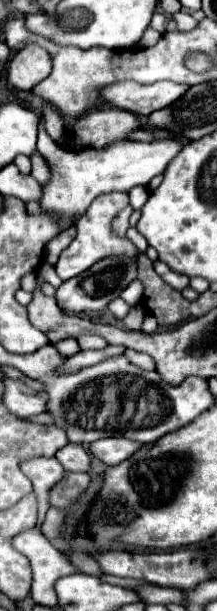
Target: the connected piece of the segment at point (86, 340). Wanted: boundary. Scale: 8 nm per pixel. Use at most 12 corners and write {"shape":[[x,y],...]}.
{"shape":[[95,334],[76,338],[81,350],[103,349],[106,340]]}

